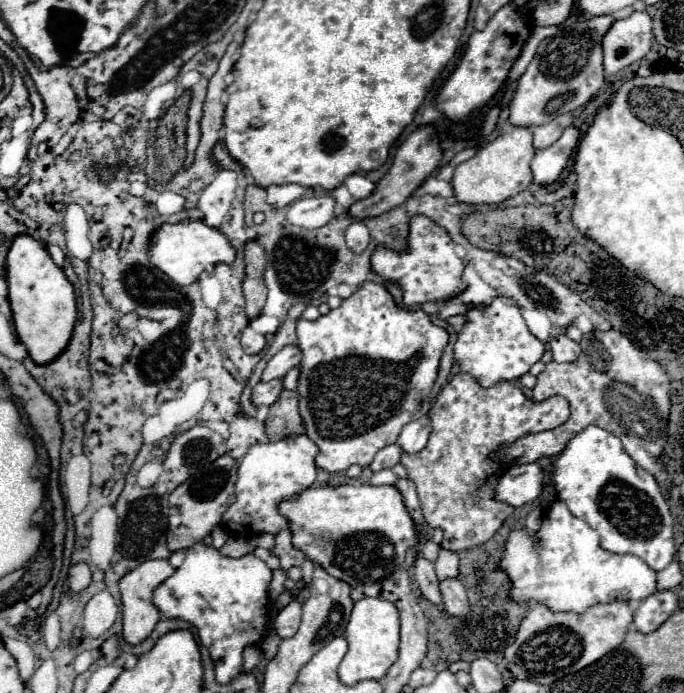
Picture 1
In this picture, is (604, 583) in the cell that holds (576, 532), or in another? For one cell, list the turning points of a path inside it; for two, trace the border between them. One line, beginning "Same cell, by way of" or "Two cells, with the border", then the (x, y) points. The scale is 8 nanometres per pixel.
Same cell, by way of (584, 558)

